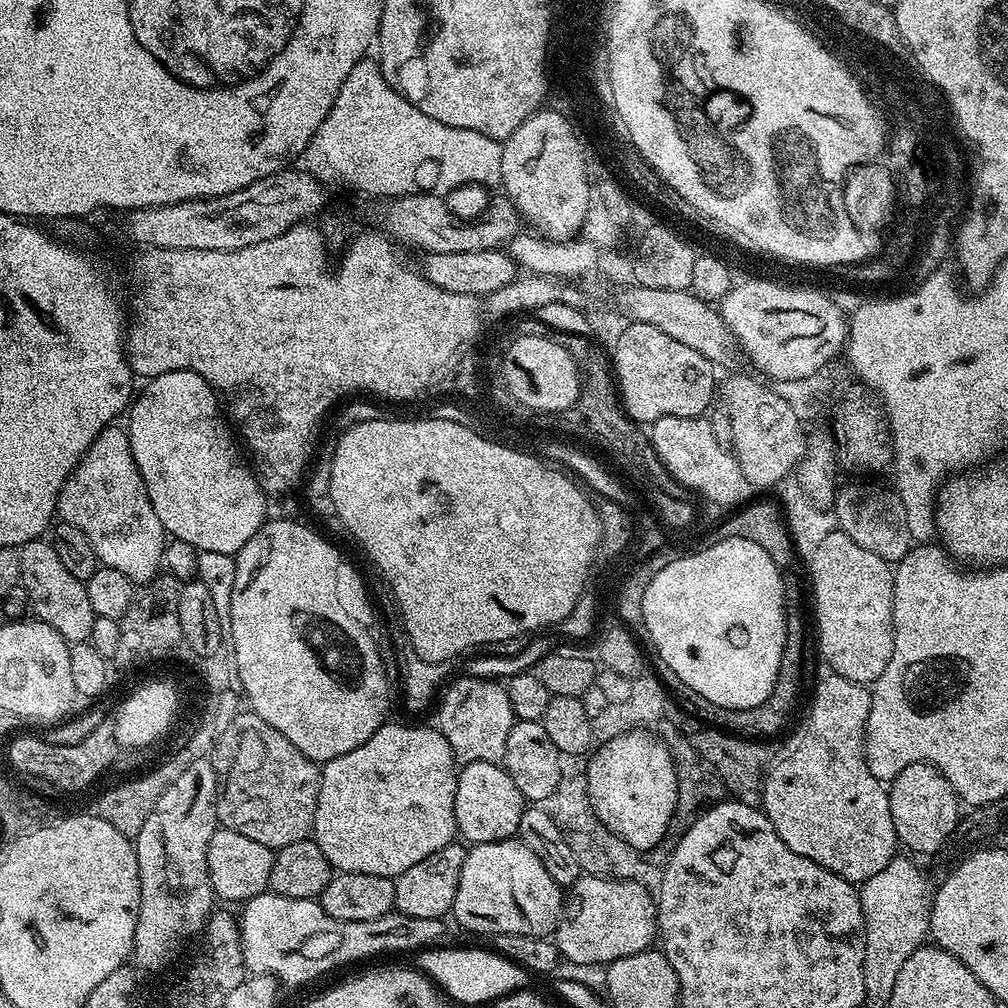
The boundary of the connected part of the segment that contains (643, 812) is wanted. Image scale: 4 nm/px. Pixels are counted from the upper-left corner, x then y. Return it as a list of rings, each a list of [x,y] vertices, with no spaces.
[[[620,730],[616,738],[587,759],[593,814],[630,848],[651,850],[668,832],[678,802],[678,778],[671,750],[657,733]]]

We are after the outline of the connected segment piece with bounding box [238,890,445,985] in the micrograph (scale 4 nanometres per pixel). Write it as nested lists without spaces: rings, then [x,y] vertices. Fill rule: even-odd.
[[[271,890],[250,898],[243,905],[244,913],[239,913],[241,950],[244,951],[244,964],[249,973],[257,976],[275,976],[281,985],[308,984],[343,964],[355,960],[368,960],[371,956],[384,956],[387,952],[419,953],[439,945],[444,936],[444,923],[441,918],[410,918],[395,910],[382,918],[370,918],[366,922],[346,922],[330,918],[321,906],[319,899],[286,898]]]

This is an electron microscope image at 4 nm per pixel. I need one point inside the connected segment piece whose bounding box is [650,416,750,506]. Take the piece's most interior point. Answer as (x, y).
(686, 446)

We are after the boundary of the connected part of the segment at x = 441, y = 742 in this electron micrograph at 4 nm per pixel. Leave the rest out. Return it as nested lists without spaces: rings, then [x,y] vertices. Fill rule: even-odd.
[[[385,722],[374,735],[366,738],[366,742],[362,742],[362,746],[323,765],[316,807],[315,842],[337,873],[401,876],[410,870],[410,866],[422,862],[422,858],[430,858],[434,850],[442,850],[442,846],[457,839],[454,818],[457,775],[456,755],[450,750],[450,742],[446,742],[435,727]]]

